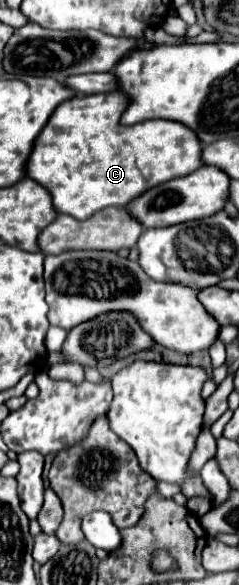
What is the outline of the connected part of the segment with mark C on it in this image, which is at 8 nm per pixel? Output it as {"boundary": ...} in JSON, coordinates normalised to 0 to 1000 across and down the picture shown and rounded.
{"boundary":[[[498,156],[431,162],[314,162],[297,173],[264,173],[264,179],[230,186],[213,207],[197,207],[180,227],[163,238],[146,238],[146,258],[130,258],[130,275],[113,275],[113,303],[205,326],[238,364],[347,378],[414,357],[464,350],[515,354],[598,326],[674,316],[682,309],[791,299],[849,282],[841,244],[824,231],[757,210],[649,203],[573,210],[556,217],[498,214],[498,200],[531,186],[531,176],[531,166]]]}

